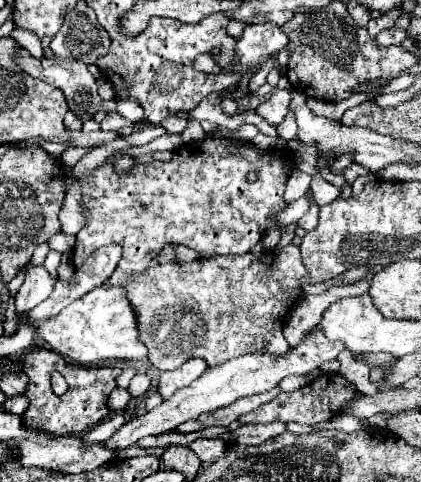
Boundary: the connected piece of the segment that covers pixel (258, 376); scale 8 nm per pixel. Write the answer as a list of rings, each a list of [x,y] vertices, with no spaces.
[[[318,325],[296,347],[288,347],[288,351],[284,355],[270,355],[264,351],[262,353],[246,353],[236,359],[224,361],[222,365],[208,367],[208,371],[202,373],[198,379],[194,379],[188,387],[176,391],[170,399],[160,403],[156,409],[148,411],[142,417],[134,417],[130,423],[126,423],[122,429],[118,429],[114,433],[114,437],[106,441],[106,445],[112,445],[112,449],[128,449],[134,443],[138,443],[138,439],[142,439],[146,435],[162,435],[162,433],[174,431],[180,423],[198,419],[198,415],[202,415],[202,413],[210,413],[214,409],[230,405],[232,401],[236,401],[240,397],[256,395],[256,393],[264,393],[264,391],[272,389],[286,375],[310,373],[310,371],[318,369],[322,363],[334,361],[342,349],[344,349],[342,341],[330,341]]]

